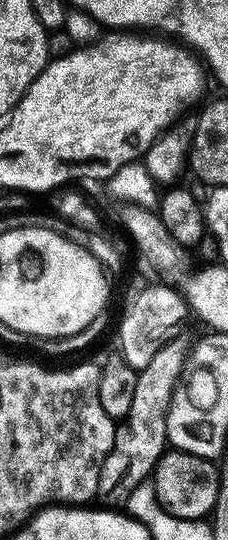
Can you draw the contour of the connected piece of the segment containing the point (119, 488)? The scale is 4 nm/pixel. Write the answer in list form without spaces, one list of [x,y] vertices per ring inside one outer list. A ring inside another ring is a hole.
[[[178,337],[163,345],[163,349],[159,349],[155,357],[151,357],[151,362],[137,372],[131,409],[120,420],[115,433],[115,445],[101,463],[97,493],[102,500],[105,498],[109,502],[106,504],[124,504],[130,493],[156,471],[158,461],[167,450],[167,413],[171,409],[177,382],[181,380],[190,352],[190,341],[185,340],[185,337]]]

